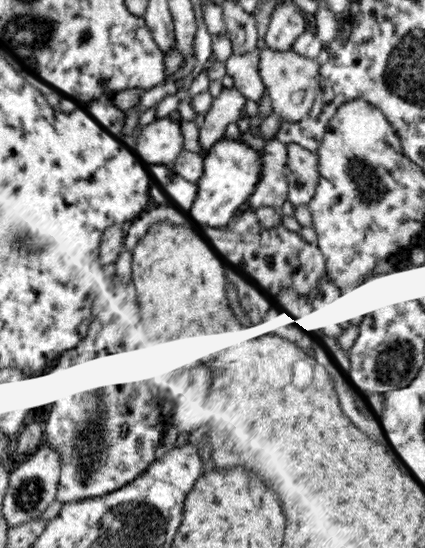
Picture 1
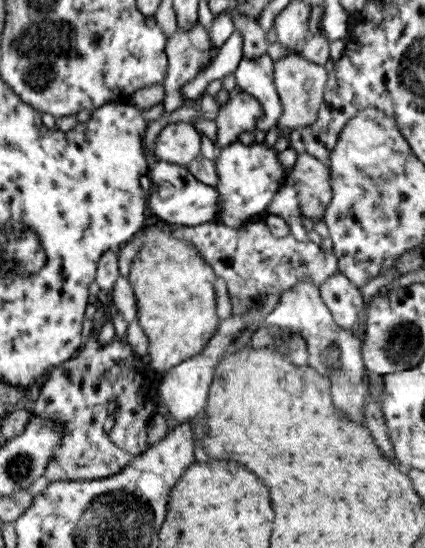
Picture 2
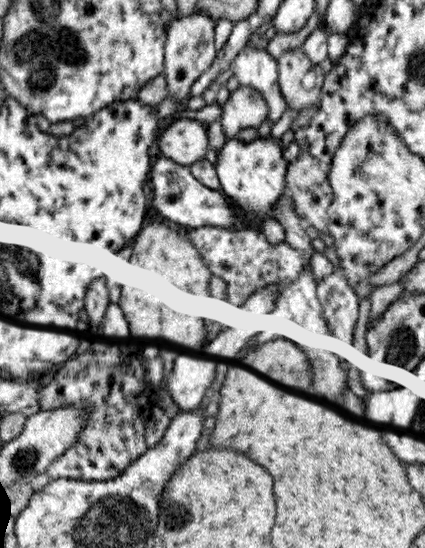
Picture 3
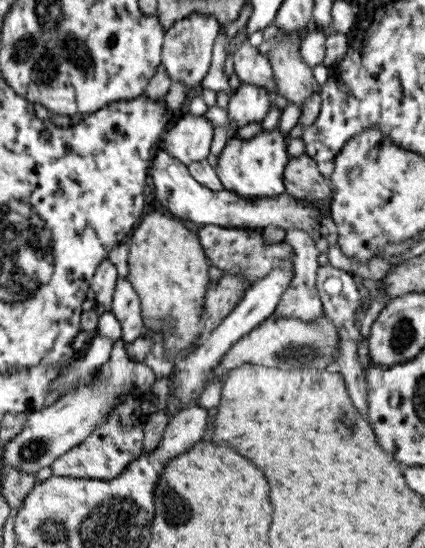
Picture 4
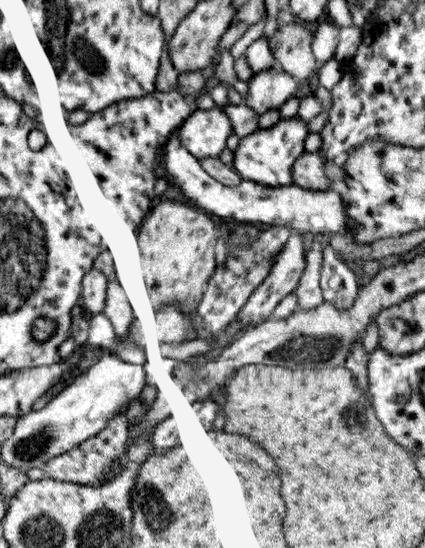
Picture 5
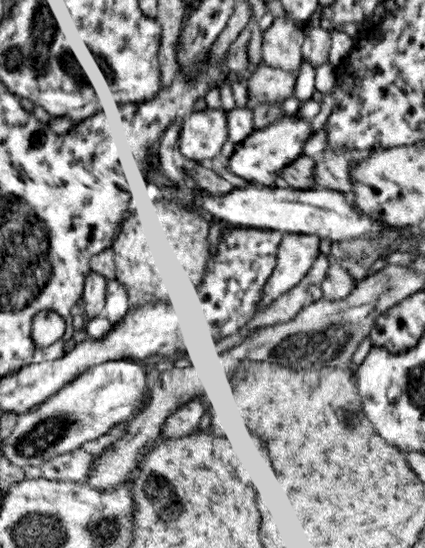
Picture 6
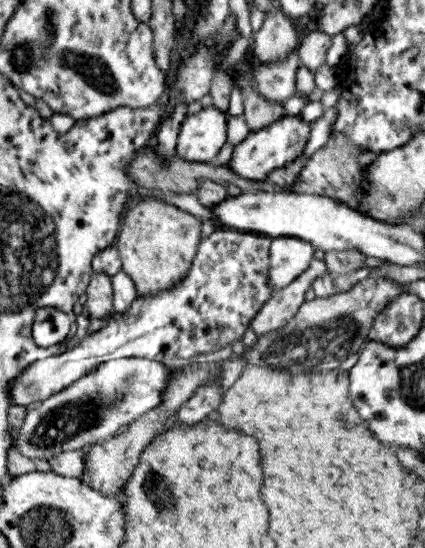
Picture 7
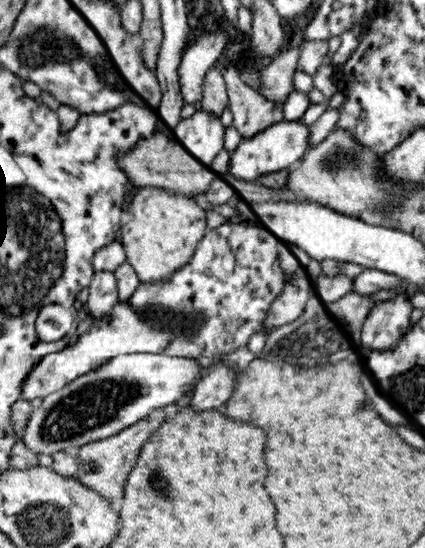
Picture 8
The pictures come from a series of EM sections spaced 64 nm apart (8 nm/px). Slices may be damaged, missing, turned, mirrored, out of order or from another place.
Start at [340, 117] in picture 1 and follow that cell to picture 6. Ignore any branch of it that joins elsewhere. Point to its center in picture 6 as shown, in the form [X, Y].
[398, 187]

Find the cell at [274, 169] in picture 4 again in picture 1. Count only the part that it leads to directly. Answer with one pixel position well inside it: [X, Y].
[230, 174]

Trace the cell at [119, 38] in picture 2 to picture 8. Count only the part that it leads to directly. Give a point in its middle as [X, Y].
[78, 37]

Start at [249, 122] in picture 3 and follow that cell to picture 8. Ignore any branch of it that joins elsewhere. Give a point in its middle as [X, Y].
[276, 80]

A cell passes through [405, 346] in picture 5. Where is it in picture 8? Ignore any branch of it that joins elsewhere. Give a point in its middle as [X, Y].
[385, 325]

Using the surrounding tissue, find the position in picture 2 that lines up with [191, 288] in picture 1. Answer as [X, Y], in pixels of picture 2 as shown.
[188, 310]

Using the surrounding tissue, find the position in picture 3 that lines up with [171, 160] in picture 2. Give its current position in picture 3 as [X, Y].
[171, 161]

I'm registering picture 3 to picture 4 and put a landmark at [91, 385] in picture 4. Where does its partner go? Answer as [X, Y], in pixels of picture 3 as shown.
[91, 384]

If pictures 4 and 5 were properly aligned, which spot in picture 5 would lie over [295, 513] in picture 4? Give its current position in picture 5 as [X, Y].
[309, 506]

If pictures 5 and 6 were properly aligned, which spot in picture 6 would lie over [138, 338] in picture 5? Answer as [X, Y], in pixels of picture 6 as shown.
[134, 339]

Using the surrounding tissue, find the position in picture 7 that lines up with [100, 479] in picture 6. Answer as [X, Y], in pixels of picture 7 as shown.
[106, 476]

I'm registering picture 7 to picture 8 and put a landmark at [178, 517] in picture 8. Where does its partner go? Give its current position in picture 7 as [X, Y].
[173, 522]

